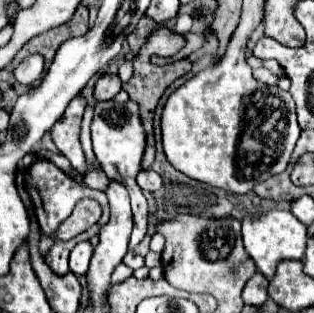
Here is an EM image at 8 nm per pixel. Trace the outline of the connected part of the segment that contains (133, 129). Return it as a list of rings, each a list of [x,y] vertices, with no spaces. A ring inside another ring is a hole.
[[[102,101],[102,103],[96,103],[90,129],[92,129],[92,147],[94,147],[96,159],[100,161],[104,173],[108,175],[108,179],[122,183],[130,193],[132,213],[134,213],[134,231],[130,237],[130,249],[134,249],[146,237],[146,227],[148,227],[146,199],[144,199],[144,195],[136,183],[136,175],[140,171],[140,161],[142,161],[142,153],[144,153],[144,145],[146,145],[146,133],[144,133],[142,123],[140,123],[138,105],[134,101],[126,101],[126,103]]]

